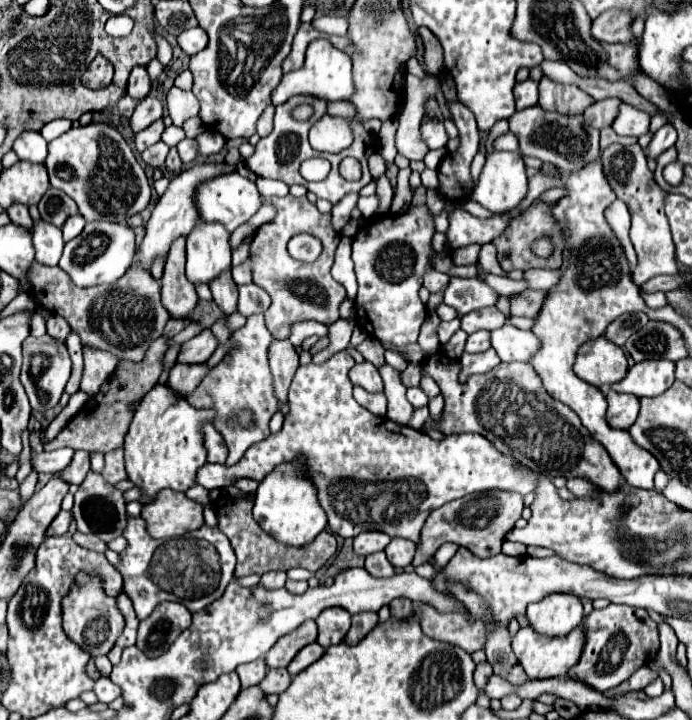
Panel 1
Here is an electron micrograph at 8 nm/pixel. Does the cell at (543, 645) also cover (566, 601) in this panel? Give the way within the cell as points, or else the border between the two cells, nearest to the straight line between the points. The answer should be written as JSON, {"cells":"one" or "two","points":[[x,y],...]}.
{"cells":"two","points":[[529,625],[531,625],[539,634],[545,636],[561,637],[567,636],[569,632],[572,632],[577,626],[580,626],[583,623]]}

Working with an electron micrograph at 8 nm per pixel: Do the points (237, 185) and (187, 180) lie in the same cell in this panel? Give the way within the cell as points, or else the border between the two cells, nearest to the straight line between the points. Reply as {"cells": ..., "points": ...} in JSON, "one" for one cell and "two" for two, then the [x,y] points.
{"cells":"two","points":[[200,221],[199,211],[196,207],[197,188],[213,178],[235,172]]}

